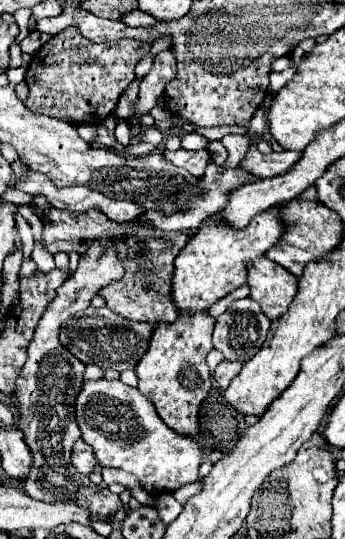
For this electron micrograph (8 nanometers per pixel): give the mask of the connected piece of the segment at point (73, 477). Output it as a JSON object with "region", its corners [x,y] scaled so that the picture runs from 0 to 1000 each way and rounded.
{"region":[[[319,429],[296,432],[278,440],[278,451],[255,462],[255,469],[243,477],[232,477],[232,492],[220,499],[220,506],[186,521],[186,529],[162,540],[162,551],[157,558],[139,566],[139,573],[128,577],[104,614],[99,614],[99,625],[93,625],[93,636],[81,640],[81,666],[64,681],[64,692],[58,699],[46,703],[46,737],[52,737],[52,748],[58,748],[58,774],[52,774],[52,792],[58,800],[70,800],[70,811],[75,811],[75,822],[99,844],[99,855],[93,855],[93,870],[87,870],[87,881],[81,889],[70,889],[70,911],[99,922],[99,926],[116,926],[116,929],[209,929],[232,941],[243,941],[249,948],[267,948],[267,963],[278,963],[272,955],[301,955],[301,967],[313,963],[313,955],[325,955],[325,948],[342,948],[354,944],[354,929],[336,915],[325,915],[313,904],[284,904],[272,900],[255,885],[232,881],[226,874],[214,874],[209,859],[203,859],[203,840],[209,840],[209,829],[214,822],[232,814],[232,796],[226,796],[226,785],[220,785],[220,770],[214,770],[214,740],[238,718],[238,707],[243,707],[243,673],[232,673],[232,666],[209,662],[209,655],[174,636],[168,629],[168,618],[174,618],[174,607],[180,599],[191,599],[197,592],[209,592],[209,584],[220,577],[238,577],[261,566],[261,555],[284,544],[290,532],[301,532],[307,525],[319,525],[325,518],[348,518],[348,510],[359,506],[359,495],[348,492],[348,484],[336,481],[336,458],[325,455],[325,436]]]}

